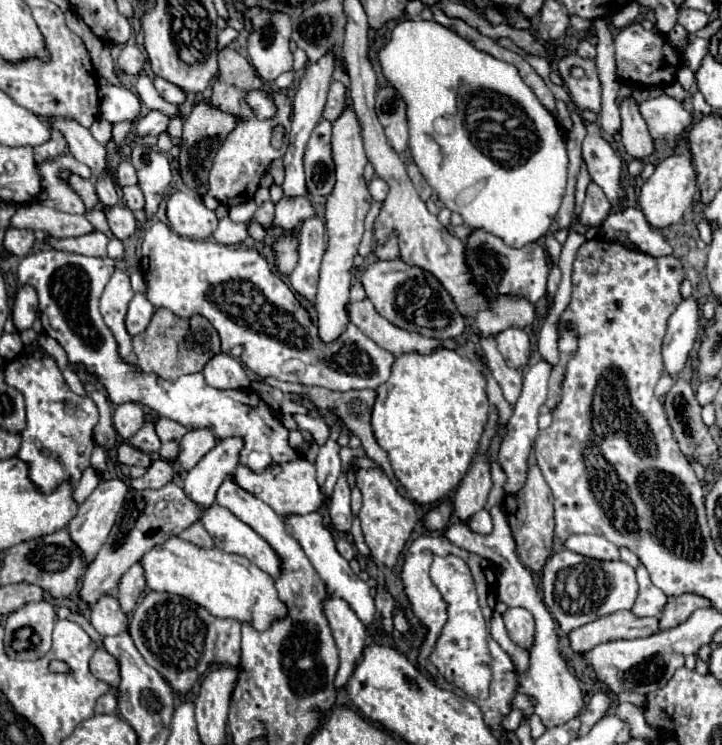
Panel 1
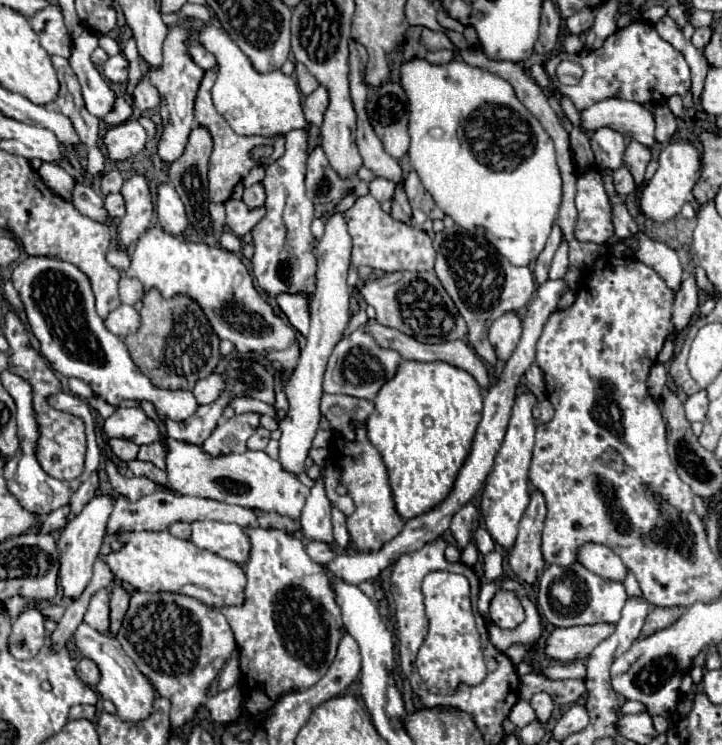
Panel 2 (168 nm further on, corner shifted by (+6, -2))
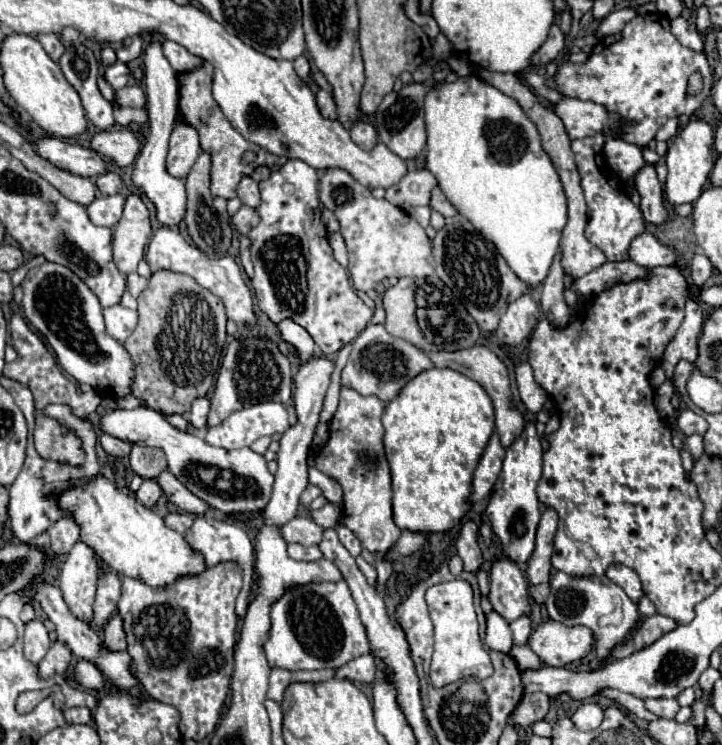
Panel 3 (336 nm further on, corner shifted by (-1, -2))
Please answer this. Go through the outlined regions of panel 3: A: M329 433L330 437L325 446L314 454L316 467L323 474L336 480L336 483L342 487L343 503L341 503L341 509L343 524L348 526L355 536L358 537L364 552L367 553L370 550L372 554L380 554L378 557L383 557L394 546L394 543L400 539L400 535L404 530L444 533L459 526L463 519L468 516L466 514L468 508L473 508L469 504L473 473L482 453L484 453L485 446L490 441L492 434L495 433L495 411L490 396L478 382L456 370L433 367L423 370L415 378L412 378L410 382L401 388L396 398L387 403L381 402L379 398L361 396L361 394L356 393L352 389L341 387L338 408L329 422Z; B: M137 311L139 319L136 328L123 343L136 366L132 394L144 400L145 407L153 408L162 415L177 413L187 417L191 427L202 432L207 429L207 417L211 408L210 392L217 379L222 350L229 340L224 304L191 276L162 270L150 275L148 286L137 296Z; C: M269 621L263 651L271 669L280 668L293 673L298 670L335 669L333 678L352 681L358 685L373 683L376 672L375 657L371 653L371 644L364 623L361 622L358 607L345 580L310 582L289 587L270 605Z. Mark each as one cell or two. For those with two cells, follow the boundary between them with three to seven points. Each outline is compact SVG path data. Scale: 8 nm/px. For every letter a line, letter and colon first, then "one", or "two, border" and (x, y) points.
A: two, border (385, 403), (380, 417), (383, 428), (383, 452), (390, 472), (392, 517), (402, 531)
B: two, border (209, 395), (200, 395), (191, 404), (187, 416)
C: two, border (370, 653), (352, 657), (335, 669)

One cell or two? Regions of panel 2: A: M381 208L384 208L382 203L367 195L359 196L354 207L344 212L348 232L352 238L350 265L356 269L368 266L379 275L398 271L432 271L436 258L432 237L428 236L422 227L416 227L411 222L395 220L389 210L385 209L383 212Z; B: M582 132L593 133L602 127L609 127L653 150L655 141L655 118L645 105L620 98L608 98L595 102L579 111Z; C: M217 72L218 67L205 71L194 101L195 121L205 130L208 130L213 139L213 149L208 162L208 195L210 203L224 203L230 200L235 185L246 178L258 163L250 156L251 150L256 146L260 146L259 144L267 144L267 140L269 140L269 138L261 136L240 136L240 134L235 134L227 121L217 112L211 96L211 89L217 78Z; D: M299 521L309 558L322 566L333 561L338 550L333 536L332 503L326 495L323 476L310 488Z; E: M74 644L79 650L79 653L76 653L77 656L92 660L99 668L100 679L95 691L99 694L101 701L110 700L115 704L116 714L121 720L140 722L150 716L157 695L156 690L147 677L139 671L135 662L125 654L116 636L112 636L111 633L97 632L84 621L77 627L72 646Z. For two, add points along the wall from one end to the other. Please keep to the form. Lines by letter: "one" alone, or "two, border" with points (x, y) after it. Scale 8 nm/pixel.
A: one
B: one
C: one
D: two, border (307, 541), (326, 542), (336, 549)
E: one

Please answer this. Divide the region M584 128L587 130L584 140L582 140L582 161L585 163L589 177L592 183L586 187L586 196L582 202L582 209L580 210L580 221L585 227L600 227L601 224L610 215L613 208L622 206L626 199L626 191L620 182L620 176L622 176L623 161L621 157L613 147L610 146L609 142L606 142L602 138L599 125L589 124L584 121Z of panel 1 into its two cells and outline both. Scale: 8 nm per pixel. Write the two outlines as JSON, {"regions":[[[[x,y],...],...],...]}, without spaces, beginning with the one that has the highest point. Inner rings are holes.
{"regions":[[[[584,121],[587,130],[582,140],[582,161],[585,163],[592,183],[598,184],[613,208],[622,206],[626,199],[626,191],[620,182],[623,161],[609,142],[602,138],[599,125]]],[[[589,183],[580,210],[580,221],[585,227],[600,227],[612,212],[612,205],[598,184]]]]}

